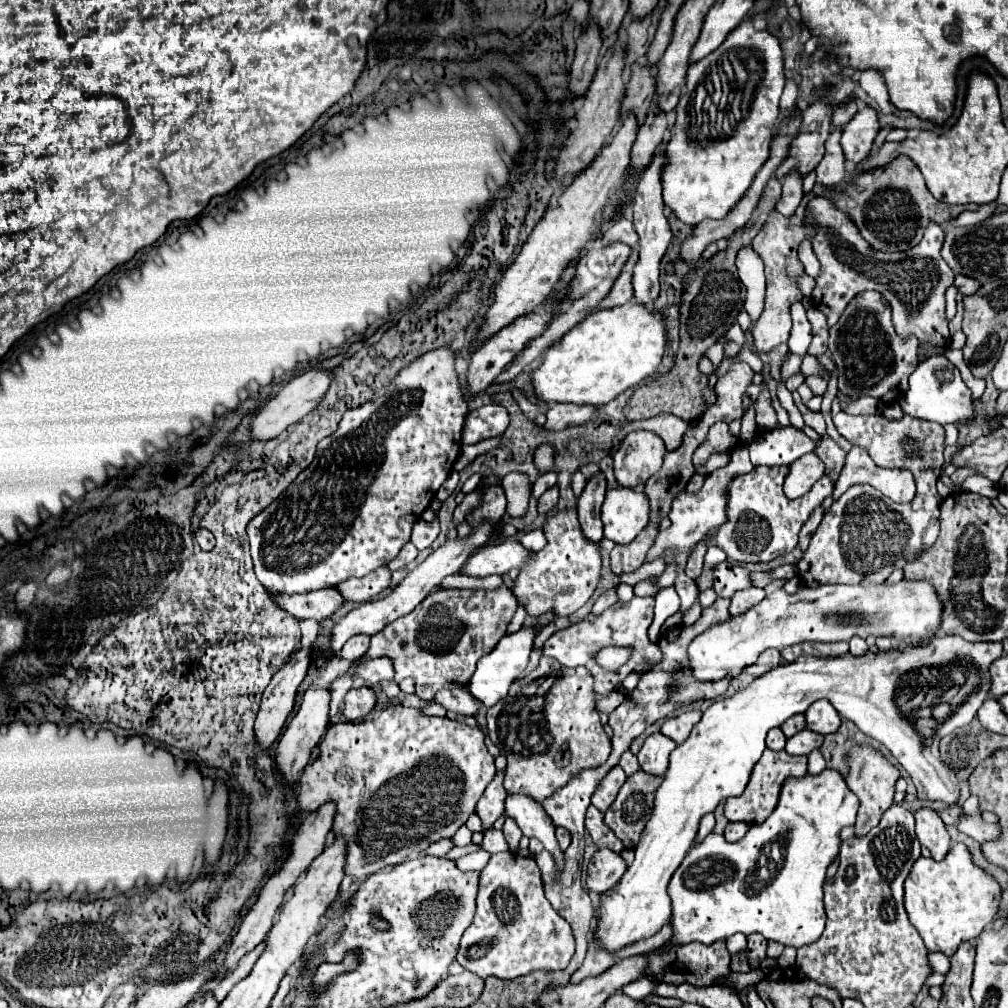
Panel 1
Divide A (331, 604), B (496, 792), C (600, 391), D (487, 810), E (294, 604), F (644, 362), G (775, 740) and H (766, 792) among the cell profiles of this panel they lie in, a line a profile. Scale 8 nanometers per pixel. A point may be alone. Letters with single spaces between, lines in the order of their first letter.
A E
B D
C F
G
H

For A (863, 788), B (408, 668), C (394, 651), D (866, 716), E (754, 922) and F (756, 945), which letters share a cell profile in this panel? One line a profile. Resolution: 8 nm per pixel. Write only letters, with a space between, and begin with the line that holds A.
A
B C
D
E
F

